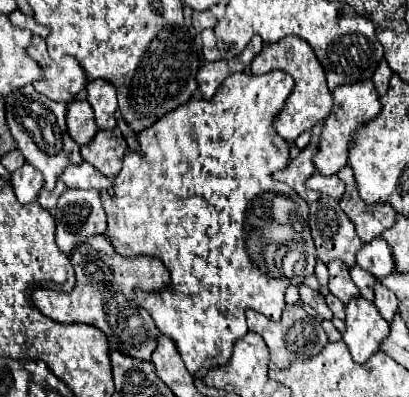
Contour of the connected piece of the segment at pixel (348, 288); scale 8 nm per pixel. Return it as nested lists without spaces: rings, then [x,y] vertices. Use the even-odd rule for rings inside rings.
[[[333,260],[327,264],[329,268],[329,290],[333,296],[337,296],[341,302],[349,302],[351,298],[359,298],[359,290],[357,286],[351,282],[351,276],[349,276],[349,270],[343,262],[339,260]]]

